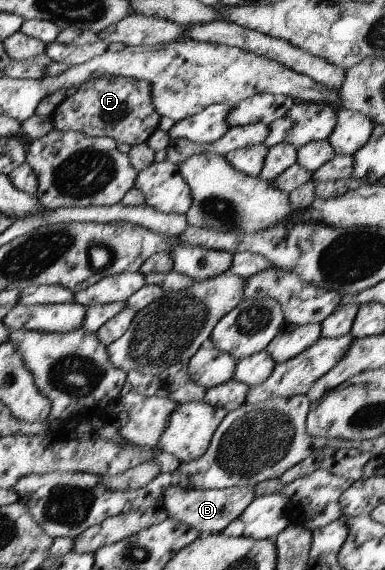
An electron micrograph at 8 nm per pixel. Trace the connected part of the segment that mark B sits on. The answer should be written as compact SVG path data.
M251 484L242 487L224 488L221 490L193 490L182 488L179 485L167 487L162 494L161 505L167 511L168 518L174 521L193 527L199 534L209 531L210 534L217 534L233 519L239 518L243 509L255 498L254 487Z

